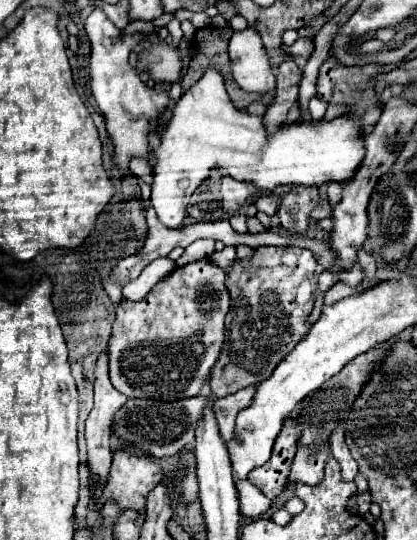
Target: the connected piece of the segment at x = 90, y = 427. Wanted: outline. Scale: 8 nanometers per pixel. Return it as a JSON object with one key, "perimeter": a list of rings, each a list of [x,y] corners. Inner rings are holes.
{"perimeter":[[[107,353],[99,357],[99,363],[95,367],[95,407],[91,409],[87,421],[85,421],[85,441],[87,441],[87,469],[89,469],[89,491],[91,491],[91,505],[95,505],[101,497],[101,491],[109,479],[109,467],[111,467],[111,449],[109,449],[109,437],[111,437],[111,419],[115,411],[127,401],[125,395],[121,395],[109,381],[107,375]]]}

